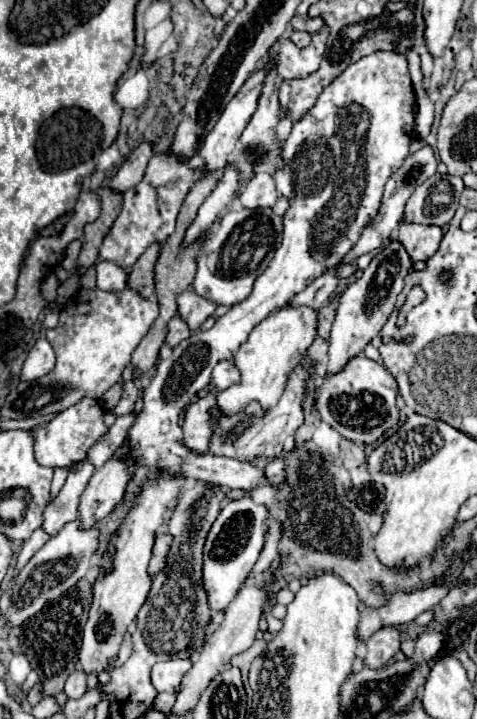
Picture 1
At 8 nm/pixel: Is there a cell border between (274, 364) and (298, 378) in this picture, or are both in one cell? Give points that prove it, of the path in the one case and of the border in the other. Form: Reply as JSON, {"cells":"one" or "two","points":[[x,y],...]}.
{"cells":"two","points":[[221,416],[244,411],[254,401],[260,402],[263,408],[274,408],[283,395],[288,373],[307,355]]}

